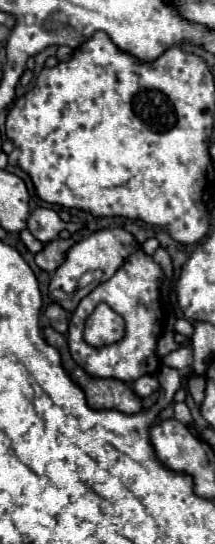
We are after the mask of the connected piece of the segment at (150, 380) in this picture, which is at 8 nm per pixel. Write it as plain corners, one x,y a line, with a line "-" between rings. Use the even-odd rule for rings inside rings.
143,375
141,379
137,379
137,381
133,383
133,391
135,391
139,397
151,395
153,391
157,391
157,387
159,387
159,381
157,381
155,375

